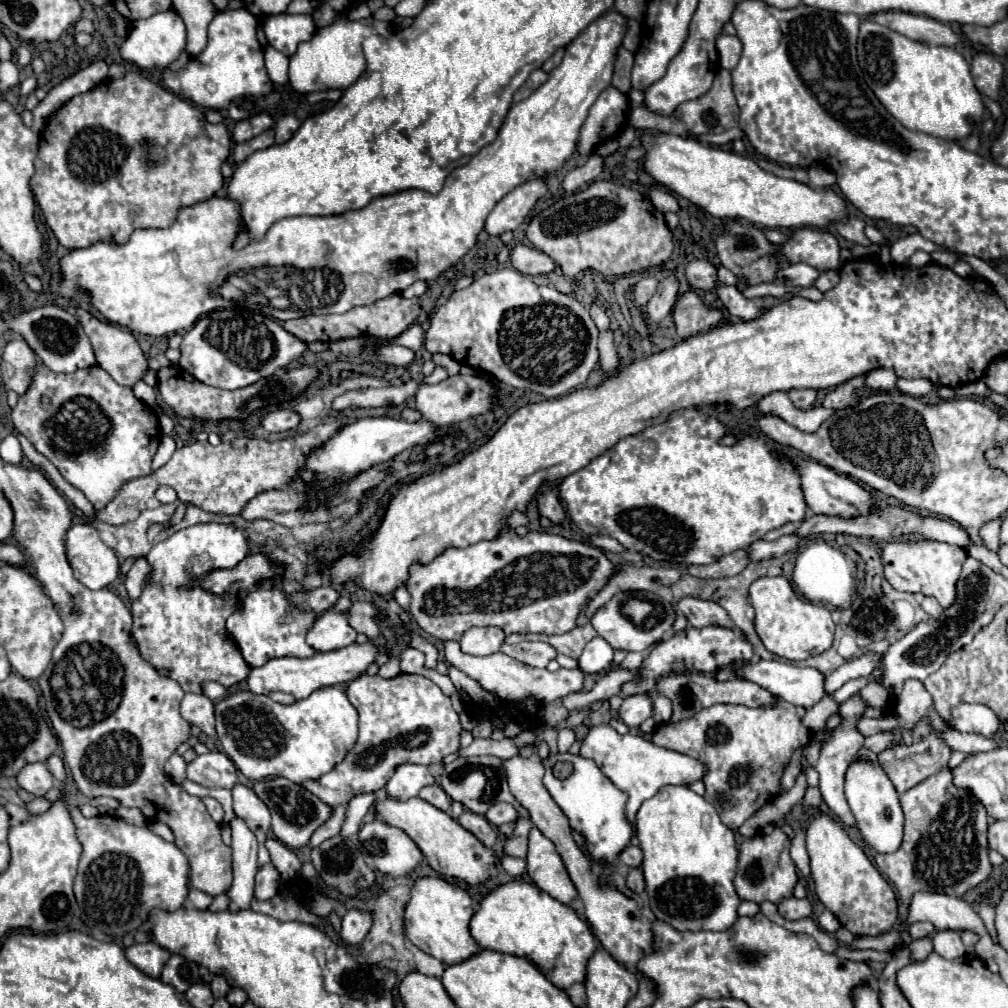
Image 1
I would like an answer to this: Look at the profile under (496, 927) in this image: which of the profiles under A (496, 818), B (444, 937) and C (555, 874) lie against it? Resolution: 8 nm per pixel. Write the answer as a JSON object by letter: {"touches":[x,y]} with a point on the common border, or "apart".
{"A":"apart","B":{"touches":[469,930]},"C":{"touches":[547,893]}}

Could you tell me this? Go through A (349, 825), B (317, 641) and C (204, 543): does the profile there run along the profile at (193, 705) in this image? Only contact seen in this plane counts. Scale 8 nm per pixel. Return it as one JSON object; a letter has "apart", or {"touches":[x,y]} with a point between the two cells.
{"A":"apart","B":"apart","C":{"touches":[192,692]}}

